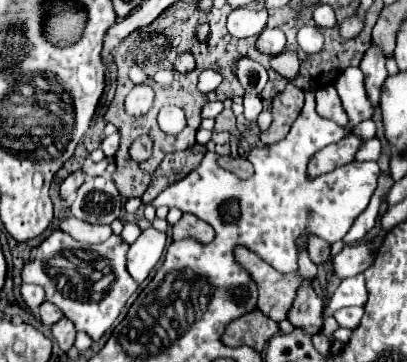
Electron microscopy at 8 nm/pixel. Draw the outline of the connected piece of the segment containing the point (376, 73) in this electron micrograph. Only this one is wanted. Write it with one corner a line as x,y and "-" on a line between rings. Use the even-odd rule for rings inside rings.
374,41
364,53
364,57
360,61
360,69
364,73
366,91
368,91
372,105
378,105
380,89
384,85
384,79
388,77
388,71
386,71
386,57
382,55
382,49

